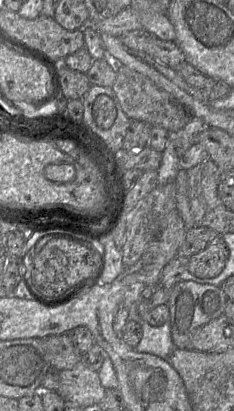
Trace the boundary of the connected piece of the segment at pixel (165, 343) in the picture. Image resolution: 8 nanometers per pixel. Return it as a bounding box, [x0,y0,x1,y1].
[135,321,175,359]

